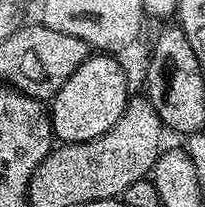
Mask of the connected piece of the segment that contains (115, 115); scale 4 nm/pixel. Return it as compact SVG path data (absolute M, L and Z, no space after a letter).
M93 52L90 53L86 62L79 64L79 68L75 68L75 72L71 72L67 84L63 84L63 88L59 88L57 95L51 99L54 139L60 140L62 143L95 140L96 137L101 137L108 132L111 126L123 116L125 106L131 97L131 90L129 90L128 80L125 79L125 70L117 61L118 59L114 55Z

